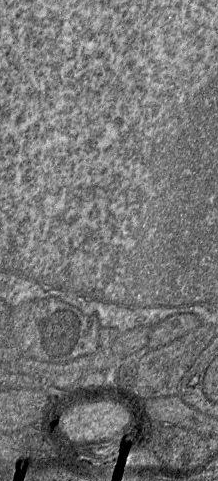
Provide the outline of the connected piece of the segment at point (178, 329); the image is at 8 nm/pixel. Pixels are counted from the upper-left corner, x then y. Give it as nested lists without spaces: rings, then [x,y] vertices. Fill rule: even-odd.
[[[176,314],[151,328],[148,350],[158,349],[199,328],[201,320],[194,314]]]

